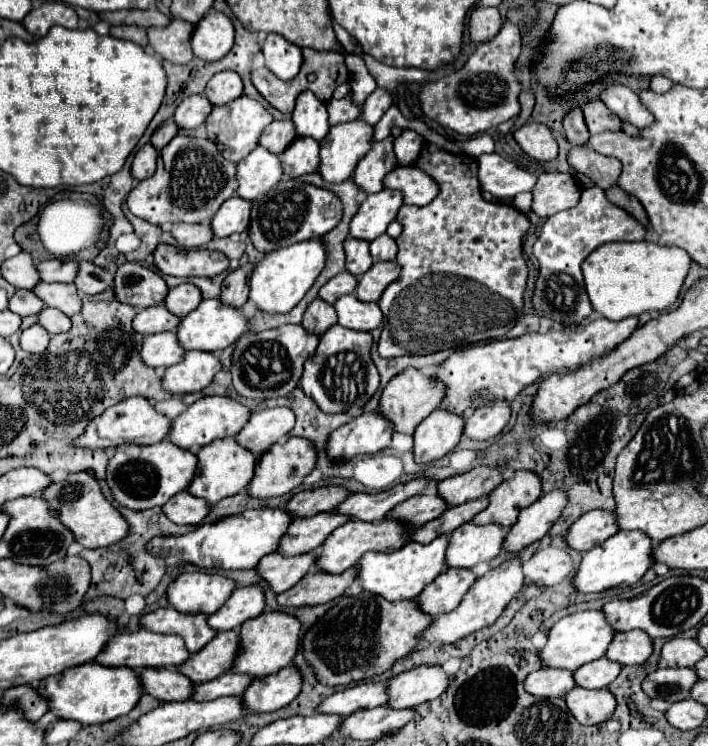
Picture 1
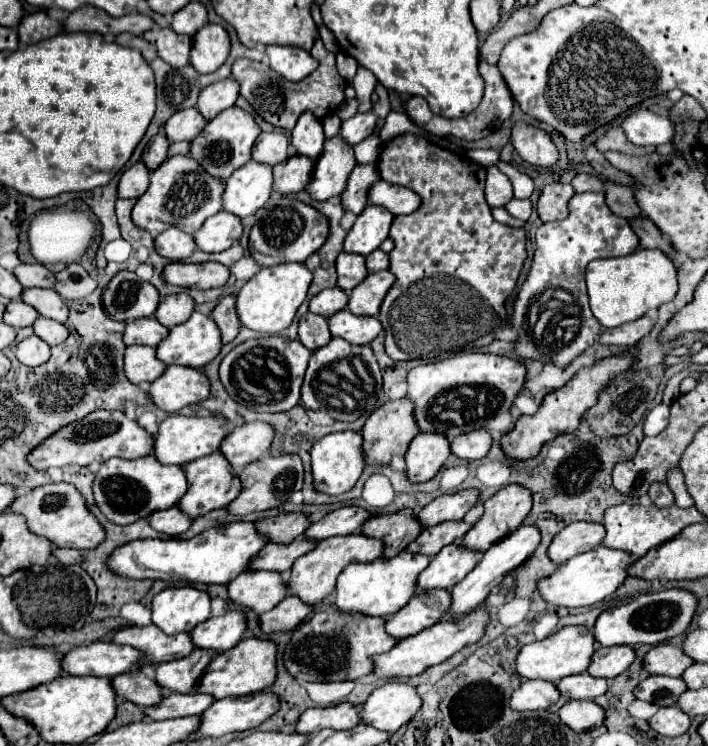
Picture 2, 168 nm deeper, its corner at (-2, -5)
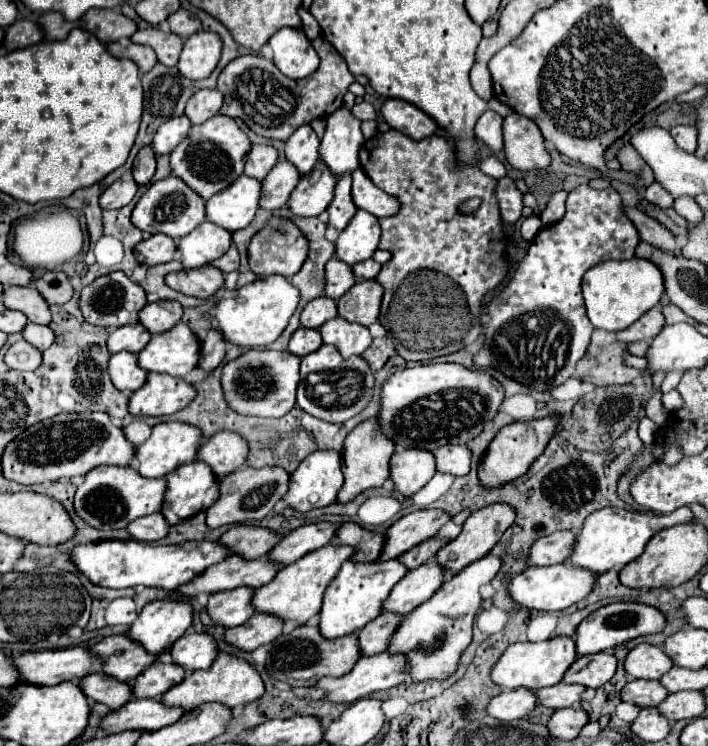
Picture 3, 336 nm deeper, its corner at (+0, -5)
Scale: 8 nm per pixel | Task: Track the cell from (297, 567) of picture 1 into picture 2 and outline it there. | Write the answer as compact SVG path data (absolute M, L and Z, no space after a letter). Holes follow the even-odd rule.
M242 573L228 583L228 595L240 605L264 613L288 595L288 583L282 573Z

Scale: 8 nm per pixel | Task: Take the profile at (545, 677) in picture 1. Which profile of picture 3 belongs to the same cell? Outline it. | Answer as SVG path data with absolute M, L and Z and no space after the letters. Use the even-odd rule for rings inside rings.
M514 689L496 695L486 705L486 713L498 721L508 723L530 715L534 707L536 707L536 695L530 689Z

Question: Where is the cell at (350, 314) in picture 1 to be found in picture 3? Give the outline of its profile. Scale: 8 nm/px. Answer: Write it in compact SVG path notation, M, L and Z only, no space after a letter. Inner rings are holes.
M336 317L332 321L326 321L320 327L320 335L322 335L324 343L338 347L342 357L362 355L372 343L372 335L370 335L368 327L358 325L358 323L342 321L340 317Z

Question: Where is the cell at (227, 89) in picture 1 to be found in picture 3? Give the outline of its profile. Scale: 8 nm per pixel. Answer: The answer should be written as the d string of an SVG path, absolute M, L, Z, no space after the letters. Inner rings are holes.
M202 89L196 91L186 103L186 117L192 121L192 125L198 125L216 115L220 107L222 107L222 93L218 93L218 89Z

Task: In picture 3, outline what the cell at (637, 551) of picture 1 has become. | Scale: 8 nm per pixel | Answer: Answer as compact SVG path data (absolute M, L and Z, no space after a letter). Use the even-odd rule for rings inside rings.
M560 563L560 565L550 565L550 567L528 567L524 573L516 575L508 583L508 595L516 605L526 607L526 609L562 611L570 607L572 603L578 603L580 599L584 599L592 591L594 581L596 581L594 573L572 567L570 563Z

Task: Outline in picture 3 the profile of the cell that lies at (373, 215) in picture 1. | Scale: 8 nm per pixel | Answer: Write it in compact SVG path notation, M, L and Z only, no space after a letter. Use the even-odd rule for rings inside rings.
M356 211L348 227L336 241L336 257L348 265L356 265L374 255L380 241L378 219L366 211Z

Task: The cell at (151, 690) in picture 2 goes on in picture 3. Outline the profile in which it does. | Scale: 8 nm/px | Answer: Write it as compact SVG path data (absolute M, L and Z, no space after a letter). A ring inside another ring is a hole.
M90 673L78 681L78 687L90 701L104 703L110 709L120 709L126 701L132 699L132 687L128 683L120 683L104 673Z

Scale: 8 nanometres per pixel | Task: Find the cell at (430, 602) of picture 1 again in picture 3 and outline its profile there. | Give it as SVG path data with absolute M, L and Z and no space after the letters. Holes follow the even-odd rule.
M382 613L378 615L374 621L370 621L370 625L366 625L366 629L360 629L356 633L358 637L358 647L360 653L364 657L382 653L388 647L388 639L394 633L394 629L400 625L404 617L402 615L394 615L394 613Z

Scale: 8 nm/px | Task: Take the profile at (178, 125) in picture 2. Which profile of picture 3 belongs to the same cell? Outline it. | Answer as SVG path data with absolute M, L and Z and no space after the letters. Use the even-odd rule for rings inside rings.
M186 115L174 117L174 119L166 121L164 125L160 125L160 129L156 131L154 141L152 141L152 151L156 153L156 157L168 155L188 135L190 127L192 127L192 123Z

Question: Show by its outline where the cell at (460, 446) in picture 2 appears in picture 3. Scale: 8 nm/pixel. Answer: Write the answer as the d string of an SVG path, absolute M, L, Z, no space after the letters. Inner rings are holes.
M444 445L434 453L434 457L436 457L436 471L440 473L460 477L470 471L470 451L466 445Z

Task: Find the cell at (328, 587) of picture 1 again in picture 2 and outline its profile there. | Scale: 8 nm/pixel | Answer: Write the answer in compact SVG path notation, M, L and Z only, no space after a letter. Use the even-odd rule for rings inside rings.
M286 597L272 611L260 615L262 631L268 635L272 631L288 631L298 627L310 613L314 613L314 605L304 605L298 597Z

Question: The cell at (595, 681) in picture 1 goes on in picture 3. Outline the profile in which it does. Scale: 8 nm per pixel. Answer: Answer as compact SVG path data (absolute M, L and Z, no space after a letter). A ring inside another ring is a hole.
M560 681L558 685L552 687L542 687L536 691L536 701L542 707L548 709L564 709L564 707L578 707L580 705L580 695L584 693L586 687L582 685L568 685Z

